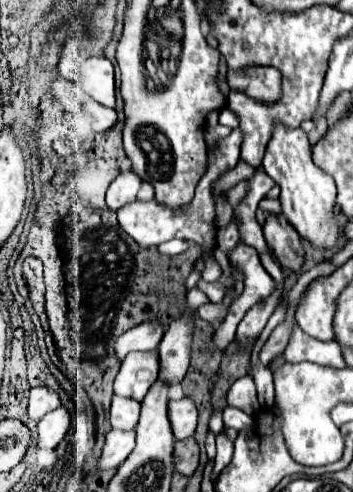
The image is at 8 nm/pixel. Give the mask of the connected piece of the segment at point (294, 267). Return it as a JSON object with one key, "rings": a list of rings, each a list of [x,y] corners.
{"rings":[[[267,215],[267,223],[263,225],[263,235],[273,255],[277,257],[281,269],[297,273],[305,263],[305,251],[301,245],[299,233],[285,221],[283,215]]]}

